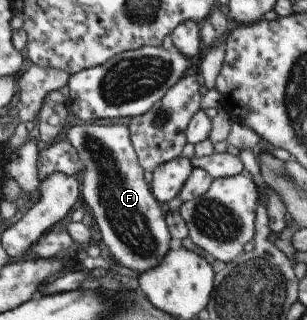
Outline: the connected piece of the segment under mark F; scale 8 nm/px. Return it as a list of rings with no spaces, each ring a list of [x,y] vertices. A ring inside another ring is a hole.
[[[85,122],[65,129],[64,139],[77,151],[81,161],[78,173],[83,205],[94,217],[100,239],[113,259],[140,275],[154,267],[174,246],[164,221],[164,206],[154,199],[142,175],[143,169],[133,150],[127,126]]]

